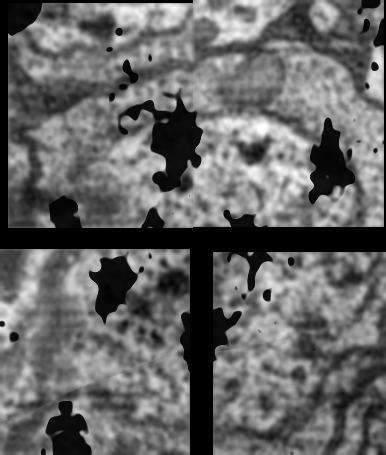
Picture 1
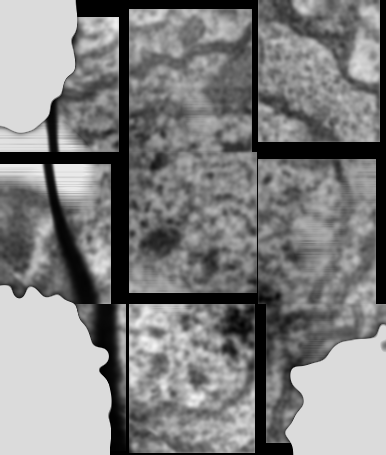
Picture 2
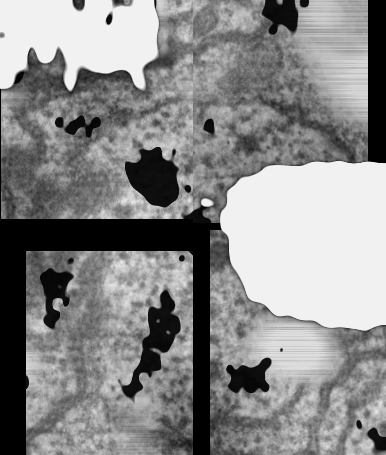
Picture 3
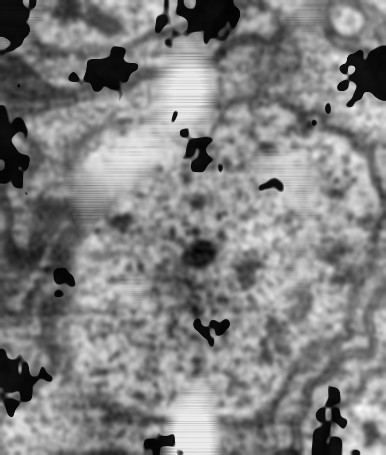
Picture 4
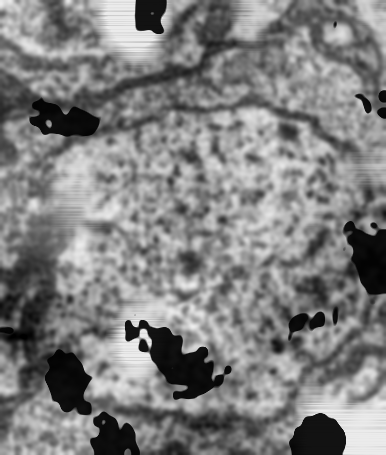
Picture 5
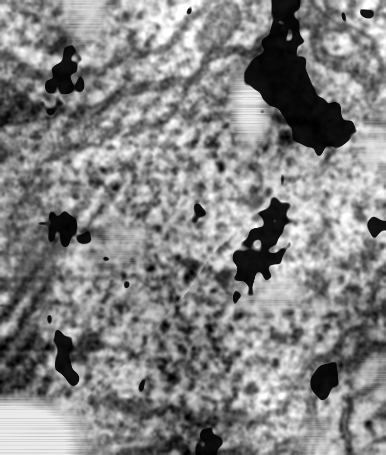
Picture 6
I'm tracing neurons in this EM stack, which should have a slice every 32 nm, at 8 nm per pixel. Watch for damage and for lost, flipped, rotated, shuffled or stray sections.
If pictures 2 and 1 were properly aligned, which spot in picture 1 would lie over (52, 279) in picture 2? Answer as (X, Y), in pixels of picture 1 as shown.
(35, 310)

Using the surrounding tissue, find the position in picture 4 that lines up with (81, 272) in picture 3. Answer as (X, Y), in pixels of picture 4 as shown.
(55, 249)

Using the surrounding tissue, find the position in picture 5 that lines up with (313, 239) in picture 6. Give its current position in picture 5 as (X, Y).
(312, 246)

